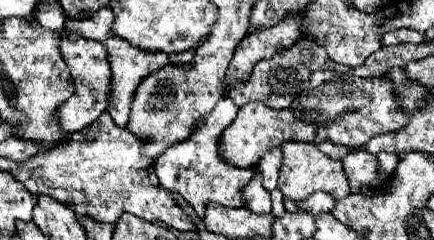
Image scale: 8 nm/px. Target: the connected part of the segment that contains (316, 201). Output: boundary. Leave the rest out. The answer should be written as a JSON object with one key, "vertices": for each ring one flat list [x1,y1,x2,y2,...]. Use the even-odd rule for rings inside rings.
{"vertices":[[313,193,311,197,303,199,303,201,291,201,285,199,285,209,287,211,309,211,309,213,327,213,331,209,335,209,335,199,329,193]]}

